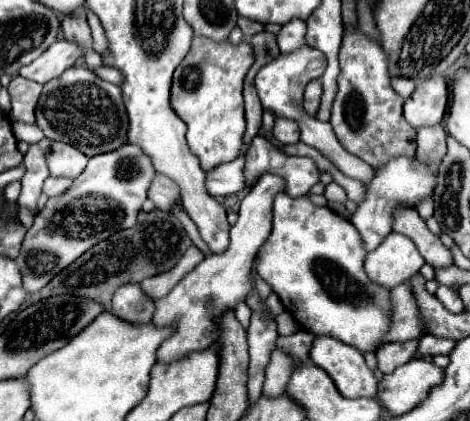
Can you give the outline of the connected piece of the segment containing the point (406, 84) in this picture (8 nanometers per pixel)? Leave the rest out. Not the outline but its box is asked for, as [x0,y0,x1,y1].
[393,77,415,99]

